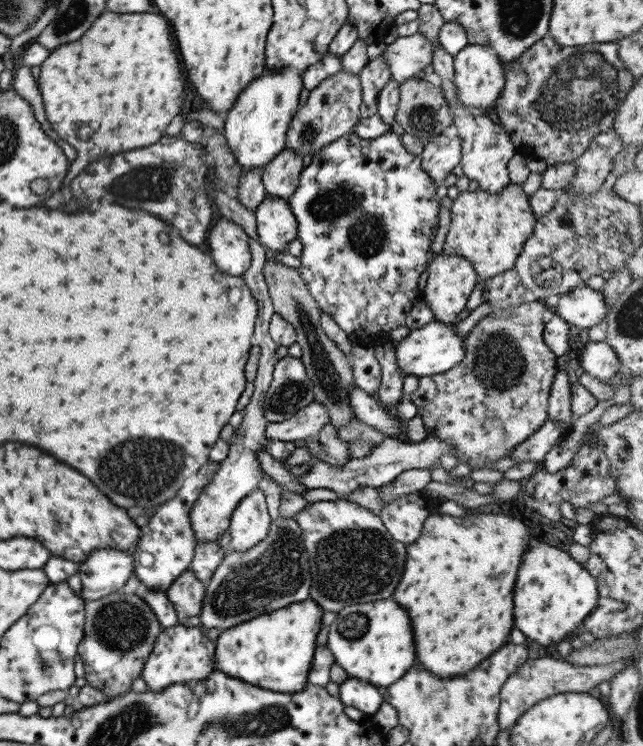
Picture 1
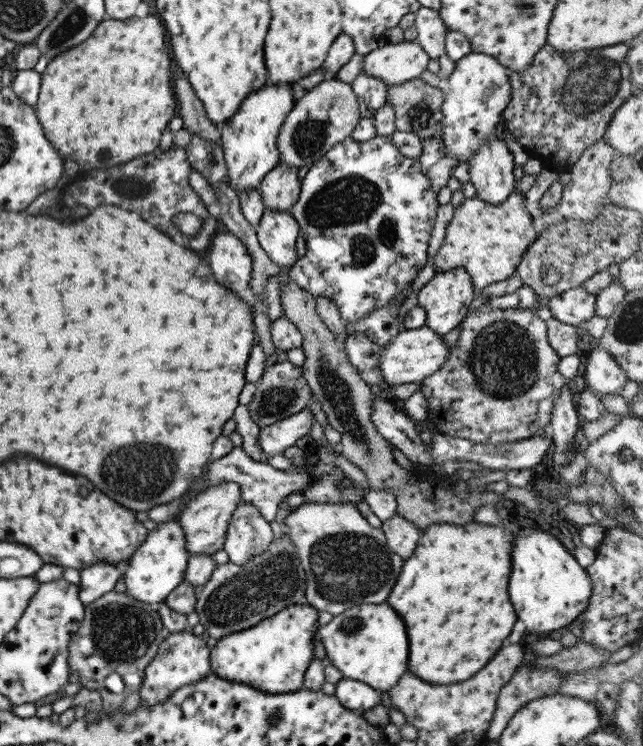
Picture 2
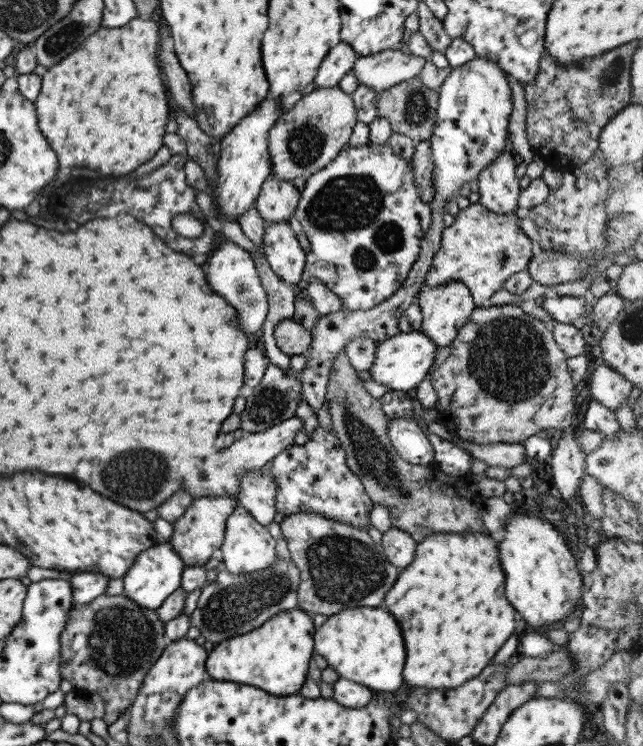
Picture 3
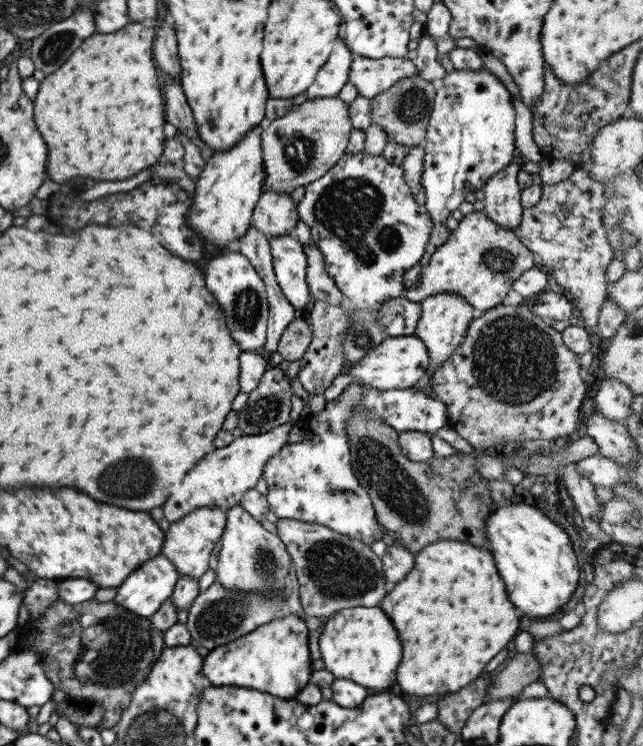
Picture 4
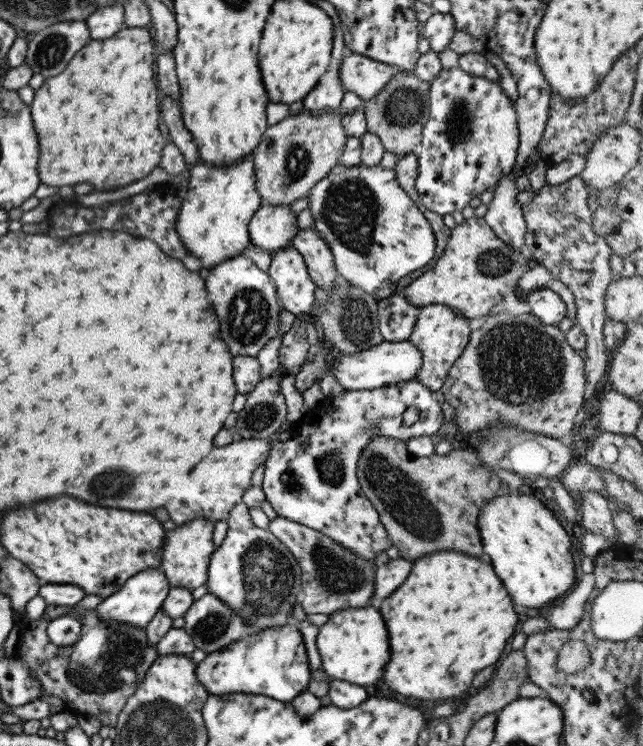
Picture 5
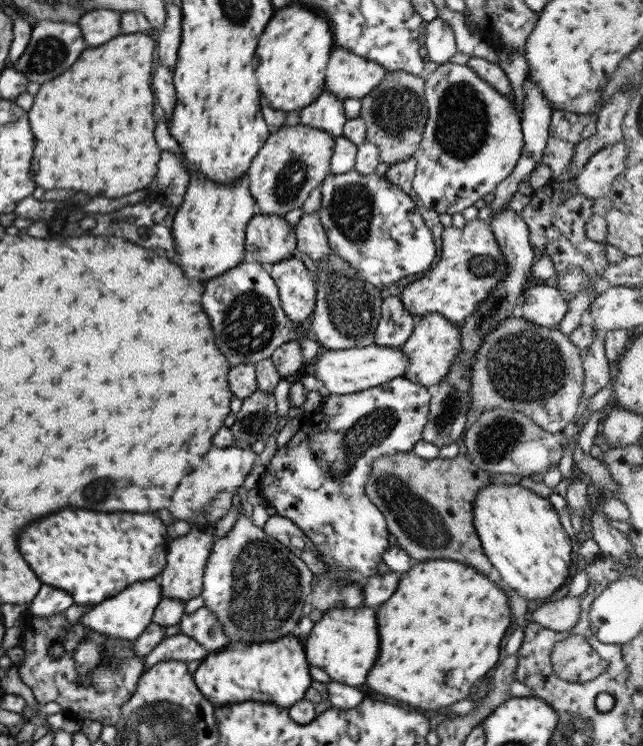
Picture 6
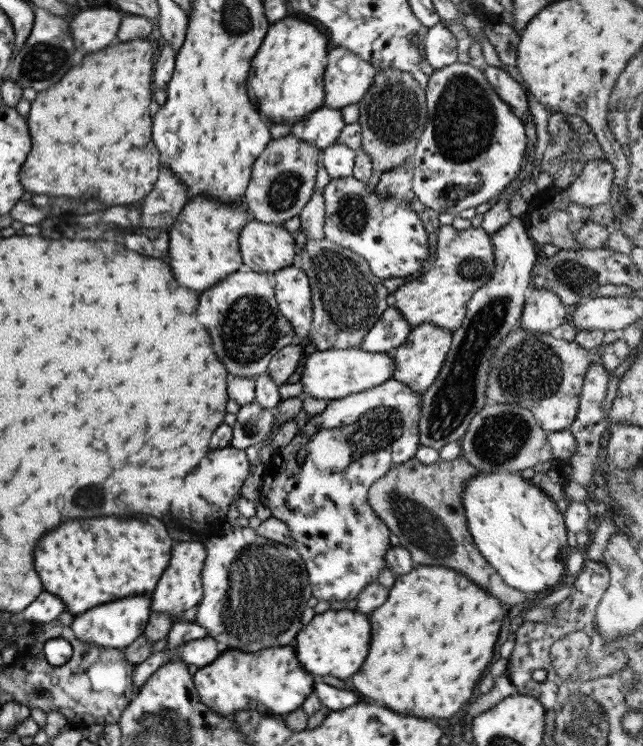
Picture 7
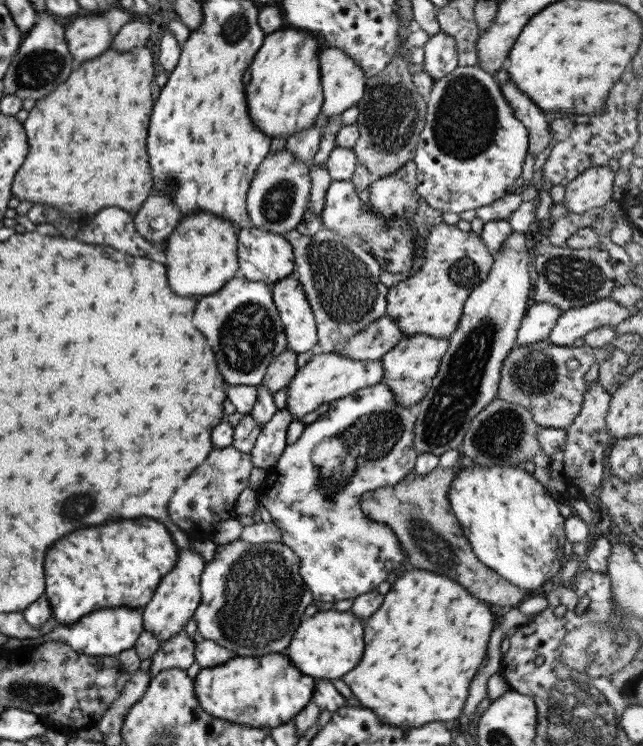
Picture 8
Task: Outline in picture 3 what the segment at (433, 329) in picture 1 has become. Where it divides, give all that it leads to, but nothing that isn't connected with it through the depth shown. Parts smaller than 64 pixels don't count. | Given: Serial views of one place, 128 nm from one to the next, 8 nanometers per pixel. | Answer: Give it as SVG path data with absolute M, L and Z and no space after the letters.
M398 332L377 343L374 360L371 367L369 367L369 376L371 376L373 382L389 388L390 391L408 391L412 393L431 368L436 349L437 346L431 342L431 338L427 338L423 332Z

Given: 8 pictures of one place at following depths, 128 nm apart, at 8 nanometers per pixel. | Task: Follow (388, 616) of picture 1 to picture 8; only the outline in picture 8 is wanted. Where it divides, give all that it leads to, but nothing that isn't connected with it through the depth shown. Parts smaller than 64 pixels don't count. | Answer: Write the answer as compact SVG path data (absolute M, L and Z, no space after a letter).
M335 609L320 611L311 618L305 618L299 628L293 632L287 652L283 655L291 660L291 664L307 676L313 678L341 678L349 672L361 658L363 652L363 632L361 622L349 614L350 611L339 612Z

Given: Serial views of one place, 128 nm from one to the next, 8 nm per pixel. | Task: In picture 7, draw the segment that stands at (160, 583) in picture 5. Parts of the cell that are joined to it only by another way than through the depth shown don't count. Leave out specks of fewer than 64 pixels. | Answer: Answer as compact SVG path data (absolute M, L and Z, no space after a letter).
M133 596L101 604L72 618L70 630L74 638L82 644L92 644L97 648L124 649L140 635L150 615L150 598Z

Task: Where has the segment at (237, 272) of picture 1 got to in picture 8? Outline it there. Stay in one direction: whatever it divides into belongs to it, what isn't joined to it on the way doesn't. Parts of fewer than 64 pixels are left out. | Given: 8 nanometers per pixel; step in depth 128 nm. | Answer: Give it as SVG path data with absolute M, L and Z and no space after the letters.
M234 276L219 288L219 292L203 296L195 306L193 324L207 338L225 386L249 384L256 387L275 356L288 348L270 288L265 282Z

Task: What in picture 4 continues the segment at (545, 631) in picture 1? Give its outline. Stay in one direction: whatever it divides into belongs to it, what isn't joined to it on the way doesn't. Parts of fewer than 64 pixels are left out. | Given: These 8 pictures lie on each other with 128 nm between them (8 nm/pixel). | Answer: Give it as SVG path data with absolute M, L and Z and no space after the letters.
M500 503L491 512L485 522L485 534L489 542L489 552L495 560L495 568L505 584L509 602L517 606L521 612L527 616L536 616L540 619L552 614L557 616L561 612L561 605L567 603L567 600L573 594L577 587L579 577L577 560L571 541L563 529L559 528L555 522L549 520L541 510L527 503Z

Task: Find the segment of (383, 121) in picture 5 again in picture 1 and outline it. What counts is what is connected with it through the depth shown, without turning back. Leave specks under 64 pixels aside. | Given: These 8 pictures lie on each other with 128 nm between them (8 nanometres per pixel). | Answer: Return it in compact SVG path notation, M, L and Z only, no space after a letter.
M411 78L398 86L394 121L424 142L452 124L452 116L441 89L423 79Z

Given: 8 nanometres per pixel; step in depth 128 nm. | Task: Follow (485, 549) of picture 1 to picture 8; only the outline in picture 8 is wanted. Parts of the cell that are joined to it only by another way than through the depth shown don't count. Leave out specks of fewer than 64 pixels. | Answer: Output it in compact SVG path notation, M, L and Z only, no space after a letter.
M412 568L409 571L405 571L400 578L396 577L391 579L391 590L383 596L383 602L381 602L379 610L375 614L371 614L371 618L367 618L367 622L363 622L365 650L363 650L363 656L361 656L359 664L351 672L347 672L347 676L343 676L343 682L349 686L349 690L353 692L353 696L357 698L357 702L363 708L369 708L371 712L378 716L383 724L389 724L389 726L397 726L397 728L419 728L424 723L445 723L448 720L460 720L461 710L463 709L465 698L467 698L469 682L475 676L475 672L477 672L477 668L479 668L479 664L481 664L481 660L485 656L485 646L487 646L492 631L493 618L491 618L491 612L489 612L487 604L475 600L459 584L455 584L455 582L443 578L443 576L435 576L435 573Z

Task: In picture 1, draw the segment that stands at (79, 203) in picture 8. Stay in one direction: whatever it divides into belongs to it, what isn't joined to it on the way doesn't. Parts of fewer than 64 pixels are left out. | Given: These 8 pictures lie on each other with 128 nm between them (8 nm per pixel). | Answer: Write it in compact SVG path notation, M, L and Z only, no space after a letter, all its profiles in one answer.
M105 10L79 40L71 44L61 44L51 50L39 68L38 88L41 91L45 118L53 126L55 134L77 152L63 184L69 184L69 180L93 160L156 144L171 119L181 111L183 80L179 70L179 58L175 54L167 22L155 14L143 12L127 16Z

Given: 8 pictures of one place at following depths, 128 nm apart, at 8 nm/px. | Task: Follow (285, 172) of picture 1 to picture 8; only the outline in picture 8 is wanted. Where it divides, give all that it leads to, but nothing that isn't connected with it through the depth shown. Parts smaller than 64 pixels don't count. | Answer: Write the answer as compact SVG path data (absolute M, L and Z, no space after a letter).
M245 228L237 232L236 242L238 271L235 276L251 282L265 282L272 286L277 280L294 272L292 248L284 235L267 232L261 228Z

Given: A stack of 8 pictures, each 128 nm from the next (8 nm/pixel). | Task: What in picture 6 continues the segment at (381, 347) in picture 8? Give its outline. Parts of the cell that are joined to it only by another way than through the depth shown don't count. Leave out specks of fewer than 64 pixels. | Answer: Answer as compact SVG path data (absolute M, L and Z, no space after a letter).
M383 295L373 345L398 348L411 334L416 318L403 308L399 296Z

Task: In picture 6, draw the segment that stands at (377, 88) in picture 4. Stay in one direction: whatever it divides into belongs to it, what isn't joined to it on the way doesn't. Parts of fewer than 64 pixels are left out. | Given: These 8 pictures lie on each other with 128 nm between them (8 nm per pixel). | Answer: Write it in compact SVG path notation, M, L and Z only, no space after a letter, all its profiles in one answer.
M336 47L330 52L329 60L325 65L324 90L341 102L346 99L363 99L371 89L379 85L385 73L387 70L379 64L374 64L372 60L365 60L363 56L355 56L343 47Z

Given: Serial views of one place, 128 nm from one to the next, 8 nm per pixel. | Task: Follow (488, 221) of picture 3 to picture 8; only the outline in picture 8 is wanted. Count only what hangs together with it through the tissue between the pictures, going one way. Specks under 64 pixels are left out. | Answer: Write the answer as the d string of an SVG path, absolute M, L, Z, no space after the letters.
M455 225L433 226L423 240L421 266L407 279L388 287L385 316L393 319L403 336L426 334L448 339L461 318L462 306L469 293L480 285L493 264L493 257L480 235L461 232Z

